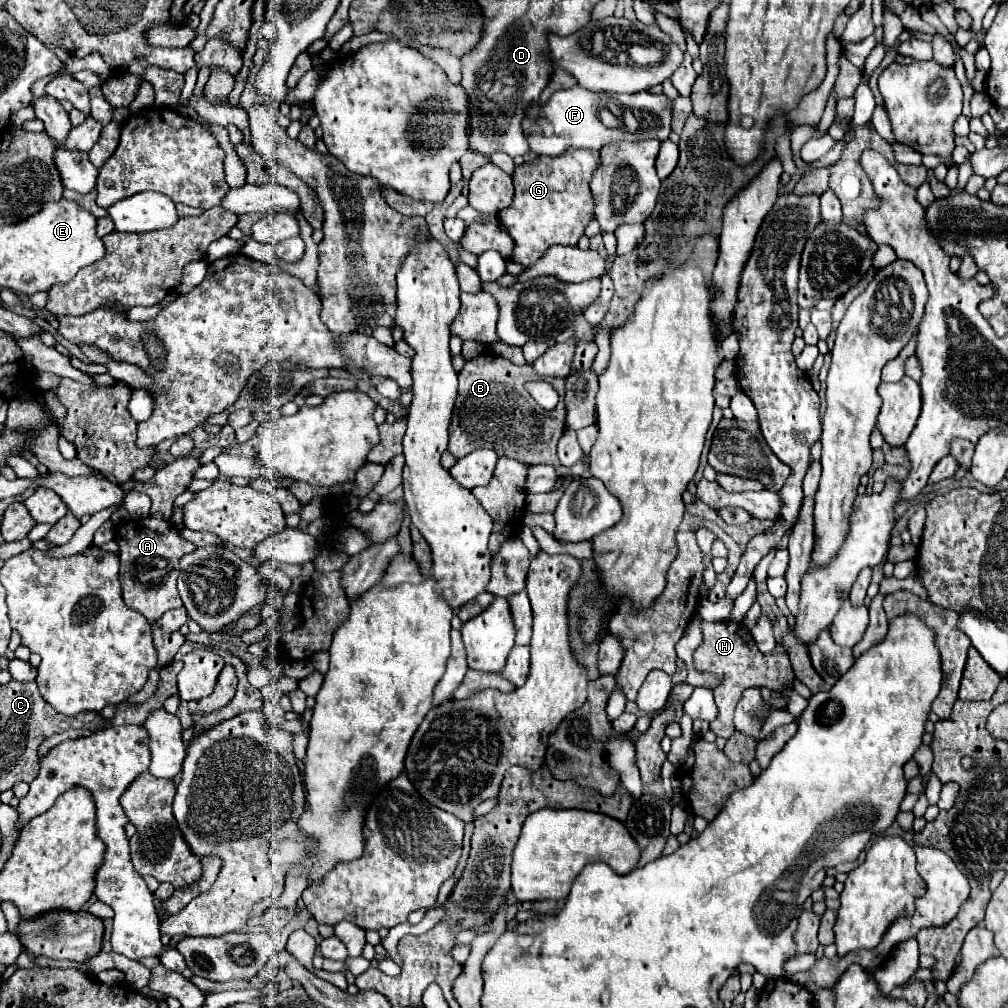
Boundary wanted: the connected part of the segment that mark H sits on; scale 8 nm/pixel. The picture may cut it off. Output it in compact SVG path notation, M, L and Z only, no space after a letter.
M716 621L716 623L702 623L704 629L704 643L694 651L694 669L698 673L712 673L720 679L720 683L712 689L716 705L718 705L718 719L712 721L710 731L714 731L716 737L728 739L734 733L734 707L742 695L744 689L748 687L758 687L758 689L780 689L784 681L790 681L794 677L794 671L790 667L788 653L784 645L776 645L776 649L770 655L764 655L758 651L752 633L742 625L734 621Z

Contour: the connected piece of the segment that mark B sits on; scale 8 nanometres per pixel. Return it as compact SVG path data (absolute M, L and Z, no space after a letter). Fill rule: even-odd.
M482 353L480 357L468 361L458 375L458 401L456 401L456 421L450 423L450 445L448 451L454 457L466 457L476 449L498 449L498 457L514 457L526 465L548 463L558 467L556 445L560 439L560 427L564 435L564 419L566 419L566 379L562 377L542 377L534 373L532 365L518 367L512 361L498 357L494 353ZM546 379L560 393L560 401L556 409L542 409L524 389L526 381Z

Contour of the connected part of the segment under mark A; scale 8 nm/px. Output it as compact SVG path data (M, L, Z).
M144 517L144 519L130 519L116 527L116 543L118 543L118 557L120 557L120 583L122 583L122 599L124 603L142 613L148 623L160 619L168 609L182 607L178 597L176 579L178 579L178 565L180 559L192 551L196 545L182 539L180 531L164 519Z

